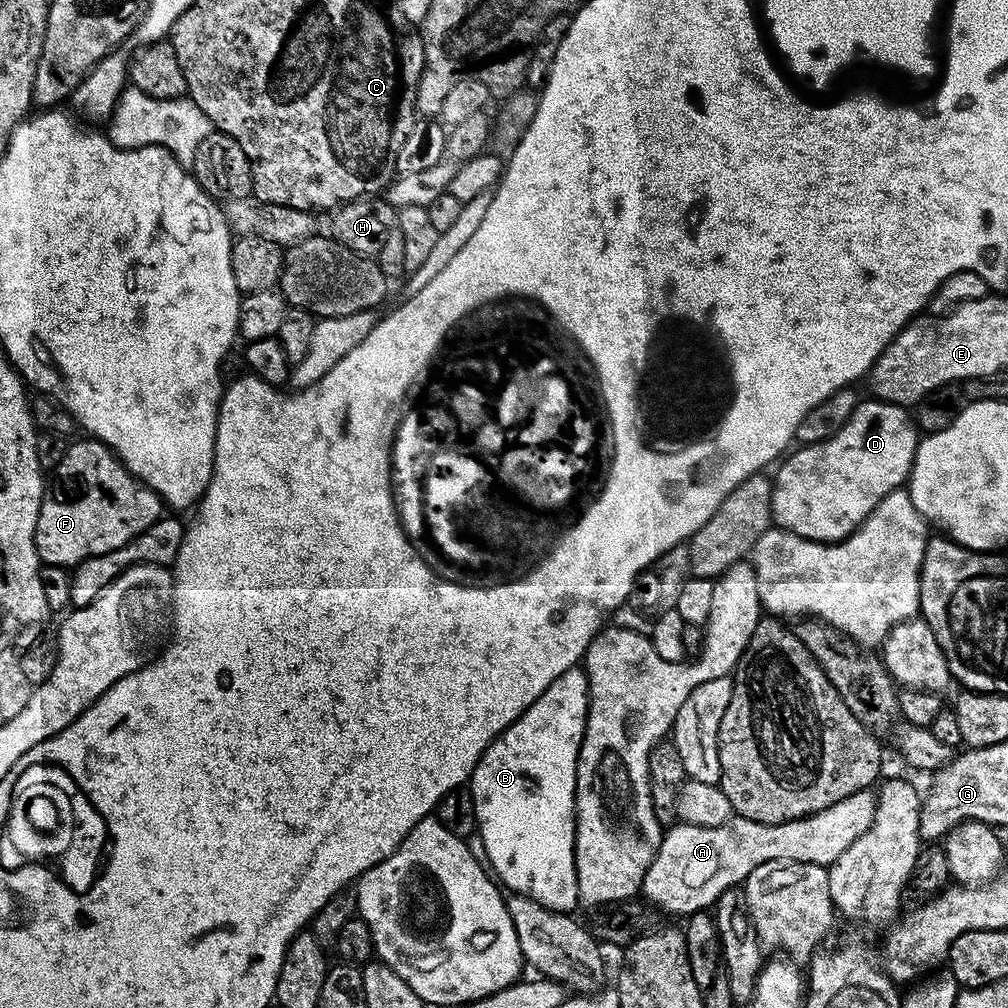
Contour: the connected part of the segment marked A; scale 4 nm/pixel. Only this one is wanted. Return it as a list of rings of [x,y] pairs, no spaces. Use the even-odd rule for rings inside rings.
[[[865,790],[834,802],[834,806],[826,806],[826,810],[781,824],[739,818],[727,820],[722,826],[673,823],[661,835],[658,854],[644,875],[643,899],[661,913],[673,912],[687,918],[693,912],[711,909],[722,893],[743,885],[750,873],[766,862],[825,866],[834,863],[846,846],[866,834],[875,813],[876,796]]]

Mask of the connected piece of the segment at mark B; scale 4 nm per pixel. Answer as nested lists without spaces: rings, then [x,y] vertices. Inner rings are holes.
[[[577,666],[566,670],[561,676],[554,678],[554,682],[550,682],[550,686],[546,686],[543,694],[505,732],[496,737],[495,742],[480,755],[476,769],[473,770],[470,777],[470,791],[474,798],[474,810],[476,811],[476,826],[486,844],[486,854],[489,855],[490,868],[495,879],[505,889],[508,887],[507,891],[509,893],[517,896],[528,896],[542,907],[555,912],[571,913],[573,911],[572,907],[577,907],[578,904],[578,882],[576,881],[576,763],[578,762],[580,743],[584,737],[586,722],[588,721],[589,699],[588,676],[585,674],[583,667]]]

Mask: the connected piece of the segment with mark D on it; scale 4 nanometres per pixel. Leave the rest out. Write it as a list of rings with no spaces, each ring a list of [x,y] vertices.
[[[861,399],[854,414],[826,442],[797,447],[787,457],[772,483],[772,519],[775,527],[793,532],[803,540],[816,540],[820,544],[842,541],[852,532],[857,532],[862,522],[894,490],[904,488],[912,474],[912,463],[916,457],[918,429],[916,421],[907,407],[889,404],[887,400]]]

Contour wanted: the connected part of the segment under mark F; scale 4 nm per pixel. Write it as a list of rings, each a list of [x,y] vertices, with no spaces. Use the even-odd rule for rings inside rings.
[[[83,439],[77,444],[69,443],[62,454],[62,462],[51,469],[38,514],[36,549],[44,564],[56,564],[59,568],[71,569],[86,558],[110,554],[110,550],[126,546],[138,538],[138,534],[150,530],[162,515],[162,501],[153,488],[148,488],[136,476],[129,474],[124,463],[102,441]]]

